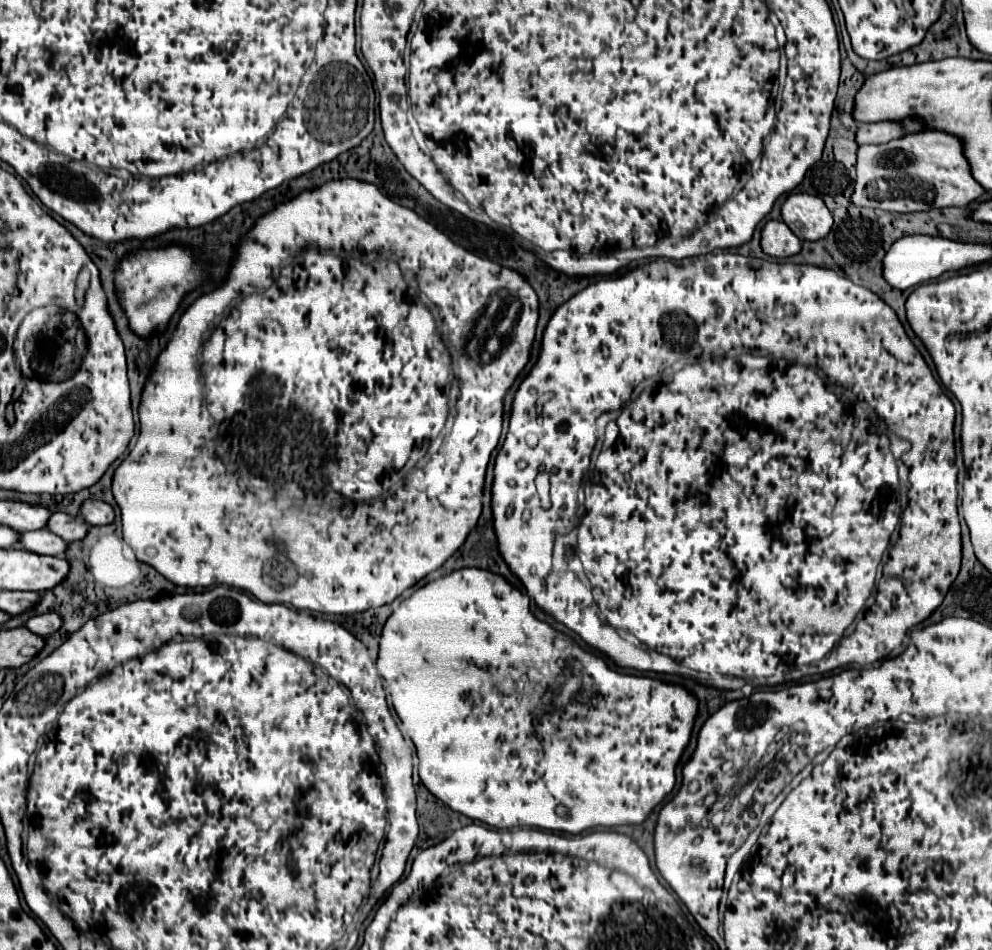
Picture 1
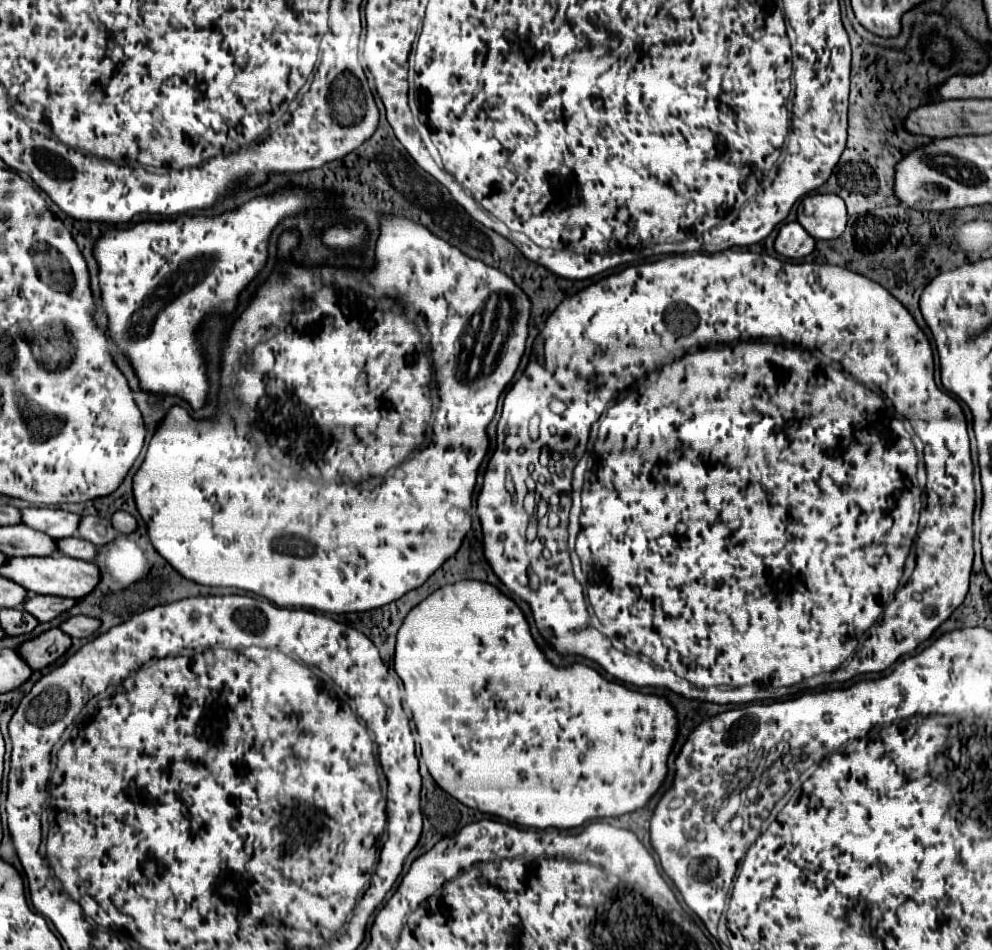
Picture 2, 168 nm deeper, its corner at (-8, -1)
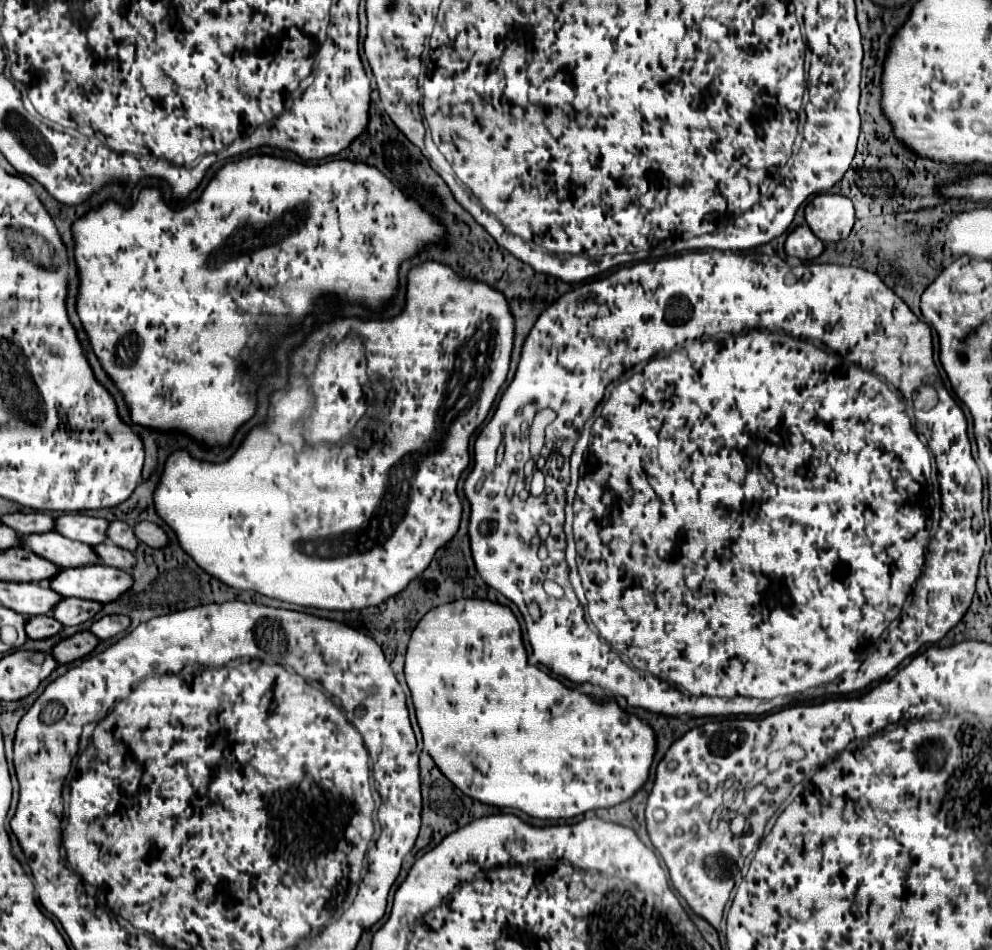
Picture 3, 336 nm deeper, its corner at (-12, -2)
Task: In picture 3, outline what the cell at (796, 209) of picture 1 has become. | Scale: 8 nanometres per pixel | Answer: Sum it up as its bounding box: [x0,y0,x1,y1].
[806,193,854,243]

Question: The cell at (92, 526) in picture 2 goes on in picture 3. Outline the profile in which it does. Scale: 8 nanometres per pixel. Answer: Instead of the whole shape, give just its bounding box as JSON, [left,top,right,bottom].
[108,521,138,551]

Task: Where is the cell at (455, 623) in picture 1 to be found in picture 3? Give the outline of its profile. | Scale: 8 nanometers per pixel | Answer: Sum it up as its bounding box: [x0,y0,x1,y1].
[406,599,656,819]

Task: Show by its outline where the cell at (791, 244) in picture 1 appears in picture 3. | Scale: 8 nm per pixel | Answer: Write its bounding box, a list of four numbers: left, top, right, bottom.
[786,225,824,261]

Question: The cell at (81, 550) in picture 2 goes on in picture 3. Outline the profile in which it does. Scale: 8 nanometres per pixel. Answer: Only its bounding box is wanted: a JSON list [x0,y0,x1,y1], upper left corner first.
[94,541,134,571]

